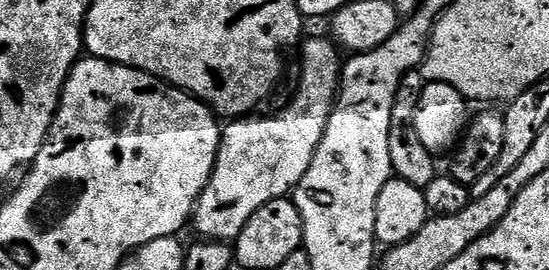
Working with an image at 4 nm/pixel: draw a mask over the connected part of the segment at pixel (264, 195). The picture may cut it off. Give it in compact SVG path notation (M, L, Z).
M312 37L307 41L308 38L302 45L304 66L300 69L300 86L296 89L296 98L277 117L249 115L243 119L229 120L223 126L210 183L202 191L190 222L191 228L196 228L204 236L201 238L212 243L235 242L242 227L251 219L254 211L258 211L258 207L266 207L266 203L279 197L288 197L295 190L302 175L306 175L310 159L314 159L314 151L322 141L328 117L335 106L342 68L342 53L336 41L328 37Z

